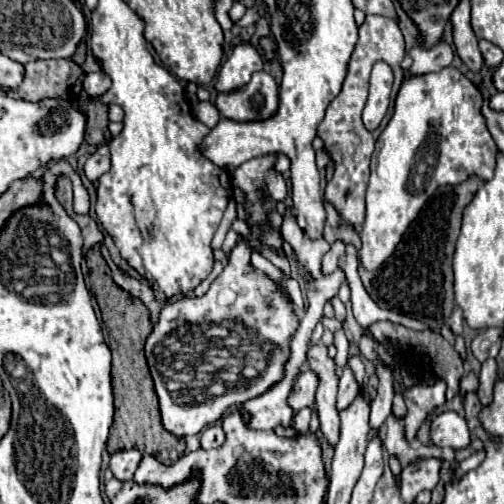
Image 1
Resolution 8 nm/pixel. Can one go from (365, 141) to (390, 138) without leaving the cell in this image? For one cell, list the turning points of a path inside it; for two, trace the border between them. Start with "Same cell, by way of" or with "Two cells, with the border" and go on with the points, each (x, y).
Two cells, with the border (366, 196), (370, 179), (371, 157), (373, 156), (379, 135), (381, 135), (383, 129), (387, 127), (387, 123), (393, 117), (395, 101), (402, 85)

